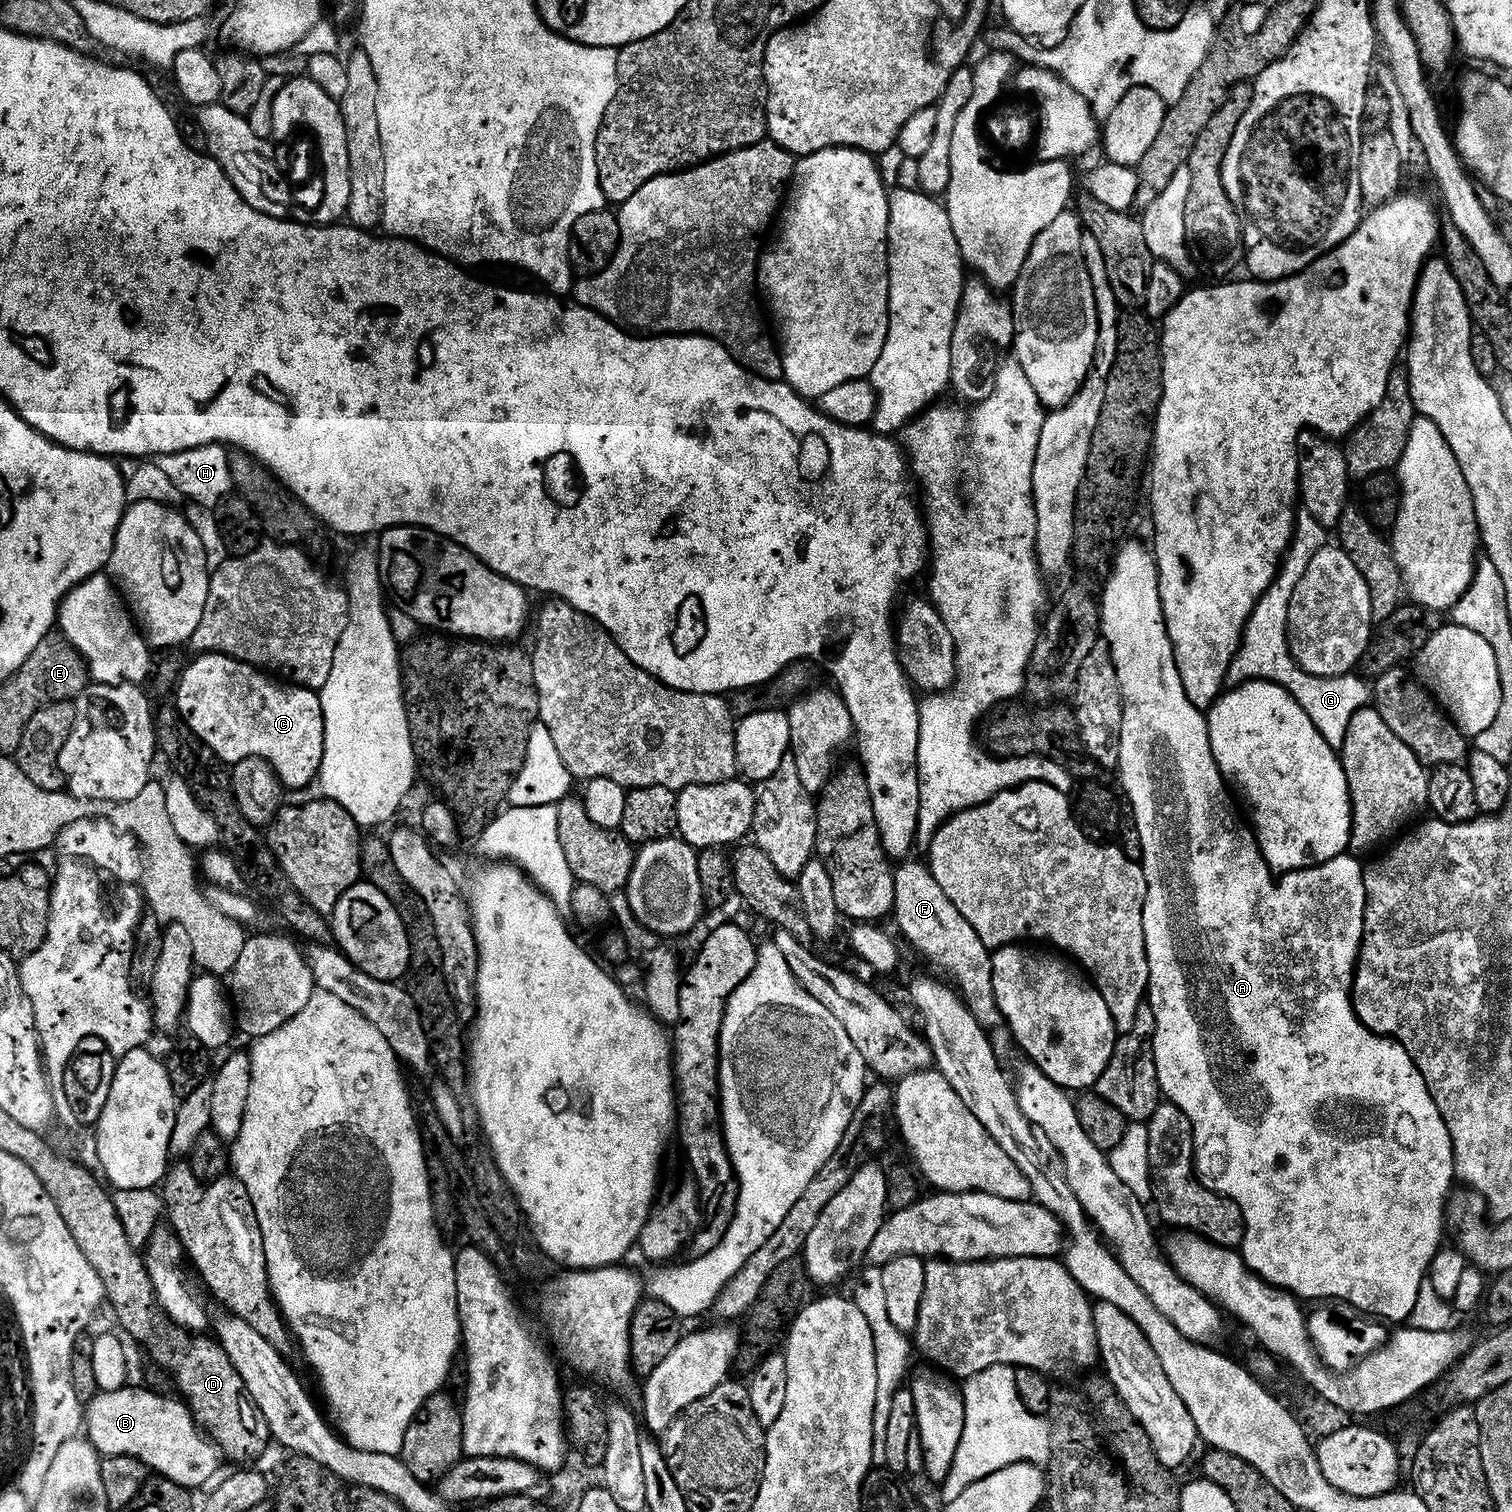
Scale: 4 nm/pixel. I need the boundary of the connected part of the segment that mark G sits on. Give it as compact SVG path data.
M1297 511L1296 523L1292 534L1292 545L1288 547L1282 563L1276 573L1276 580L1260 595L1248 625L1244 627L1244 635L1228 667L1227 683L1232 686L1246 684L1250 680L1264 680L1268 684L1282 686L1306 710L1310 722L1326 738L1326 742L1337 750L1343 749L1346 730L1350 726L1350 718L1358 714L1358 710L1369 707L1370 684L1367 679L1356 674L1338 677L1312 677L1304 673L1296 664L1288 648L1287 612L1294 595L1294 588L1302 574L1310 566L1314 556L1330 544L1329 529L1318 522L1309 512Z

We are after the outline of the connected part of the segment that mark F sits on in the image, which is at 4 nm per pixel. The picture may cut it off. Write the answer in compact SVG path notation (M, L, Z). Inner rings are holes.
M903 861L894 873L895 880L895 904L892 911L896 924L903 936L916 948L919 952L938 969L946 972L953 980L953 985L961 994L961 997L973 1014L974 1018L987 1031L990 1031L991 1041L994 1049L1002 1052L1007 1044L1010 1044L1010 1034L1003 1025L1003 1016L1000 1008L997 1006L996 995L993 992L992 978L992 954L991 951L979 938L977 931L974 930L970 922L958 913L957 907L947 898L942 891L942 886L934 881L931 869L925 863Z

